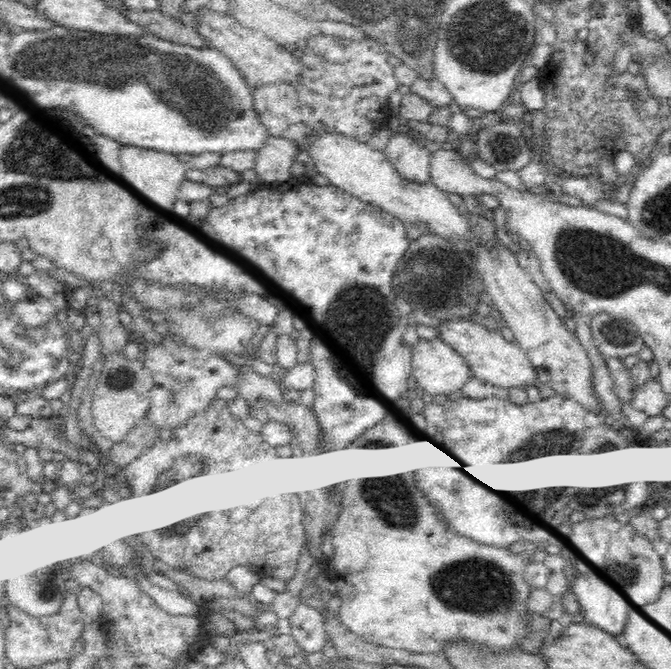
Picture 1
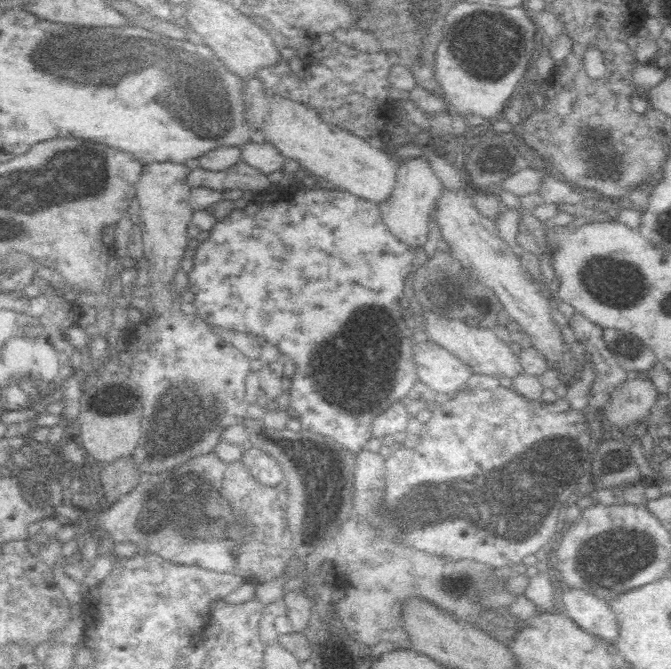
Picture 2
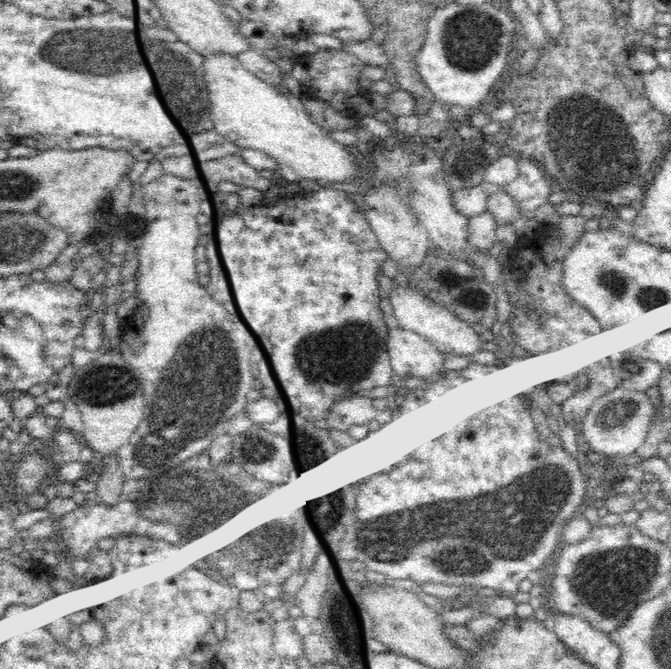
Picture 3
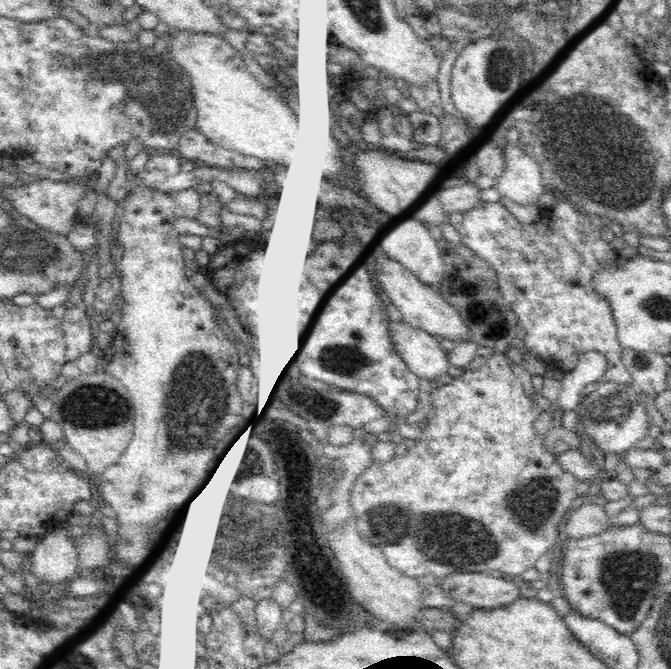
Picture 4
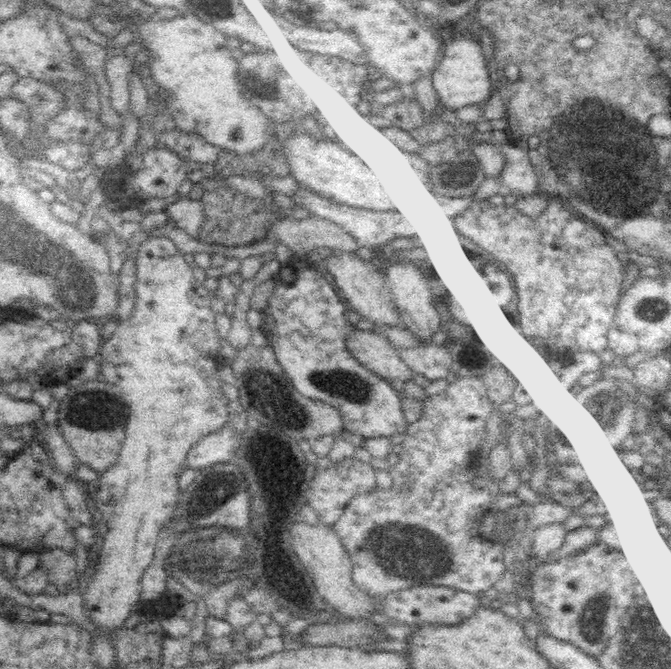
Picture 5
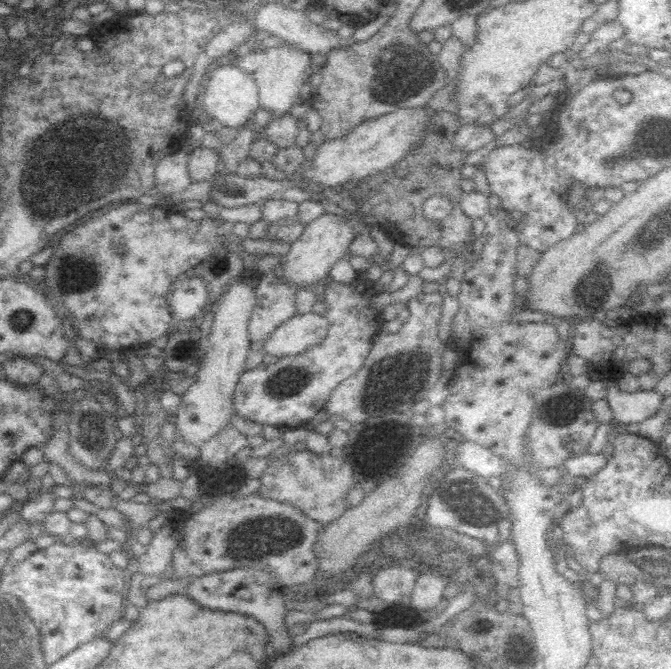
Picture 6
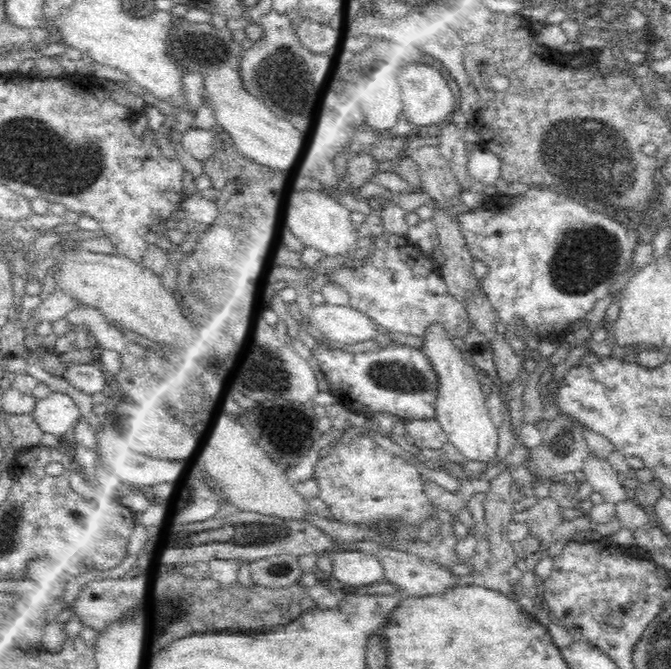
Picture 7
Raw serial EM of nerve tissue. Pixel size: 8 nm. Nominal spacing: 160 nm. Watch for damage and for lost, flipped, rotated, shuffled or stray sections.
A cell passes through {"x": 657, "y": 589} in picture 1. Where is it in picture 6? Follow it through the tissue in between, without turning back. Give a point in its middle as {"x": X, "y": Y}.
{"x": 71, "y": 593}

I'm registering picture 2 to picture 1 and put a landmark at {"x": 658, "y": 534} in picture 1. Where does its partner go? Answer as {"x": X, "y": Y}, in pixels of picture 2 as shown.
{"x": 663, "y": 509}

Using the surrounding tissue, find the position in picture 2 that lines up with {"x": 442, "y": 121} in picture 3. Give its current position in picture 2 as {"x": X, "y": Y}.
{"x": 452, "y": 127}

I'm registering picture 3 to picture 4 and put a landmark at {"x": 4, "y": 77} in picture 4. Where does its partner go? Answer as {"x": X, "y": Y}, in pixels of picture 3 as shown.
{"x": 16, "y": 70}

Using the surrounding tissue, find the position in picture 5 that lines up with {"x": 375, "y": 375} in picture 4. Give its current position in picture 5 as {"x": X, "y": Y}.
{"x": 354, "y": 393}

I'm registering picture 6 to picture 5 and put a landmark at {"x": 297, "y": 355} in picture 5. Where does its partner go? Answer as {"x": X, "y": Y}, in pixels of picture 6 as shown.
{"x": 358, "y": 345}

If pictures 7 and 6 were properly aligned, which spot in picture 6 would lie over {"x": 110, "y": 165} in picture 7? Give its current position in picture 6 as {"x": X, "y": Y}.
{"x": 565, "y": 157}

